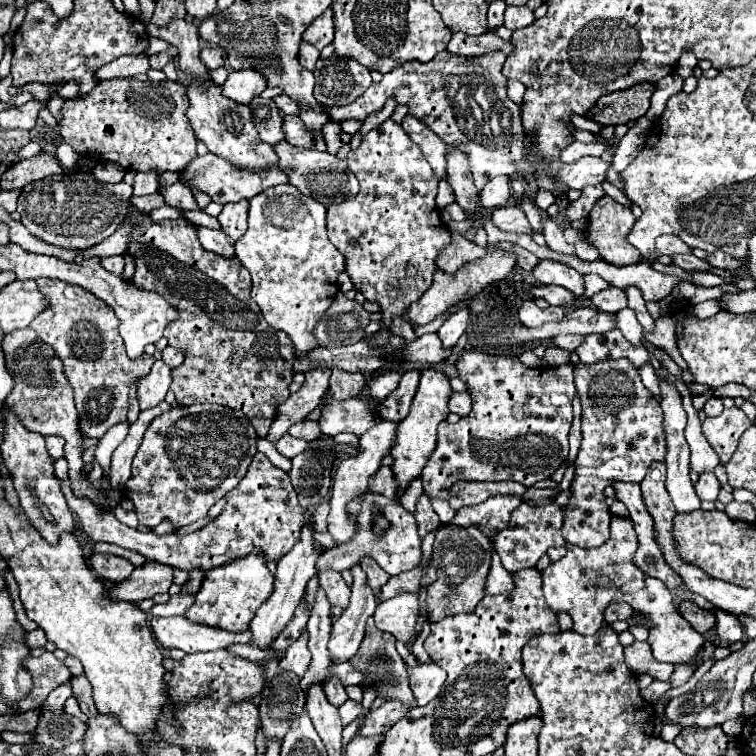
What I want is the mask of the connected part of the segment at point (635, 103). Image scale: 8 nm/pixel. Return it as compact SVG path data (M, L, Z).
M639 84L627 90L617 90L607 96L601 96L601 100L597 100L597 104L585 114L585 118L601 126L615 126L627 124L629 120L637 120L649 110L653 90L653 84Z

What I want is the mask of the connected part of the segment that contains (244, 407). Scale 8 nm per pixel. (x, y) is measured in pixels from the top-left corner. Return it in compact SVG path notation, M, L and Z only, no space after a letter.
M131 208L129 216L137 218L141 224L135 228L129 246L129 252L135 254L137 266L131 278L133 286L165 296L165 300L169 300L179 312L177 324L165 328L165 338L169 340L169 344L187 350L185 362L173 370L171 390L175 392L177 402L181 406L211 402L239 410L251 420L257 434L265 438L277 406L283 404L291 394L289 384L293 382L293 370L289 368L289 364L293 362L295 352L293 344L289 344L289 338L283 332L277 332L275 328L269 328L269 324L265 324L257 304L251 298L249 270L245 270L245 266L237 258L225 260L213 252L207 252L197 238L195 226L183 218L153 224L149 214L137 212L135 208Z

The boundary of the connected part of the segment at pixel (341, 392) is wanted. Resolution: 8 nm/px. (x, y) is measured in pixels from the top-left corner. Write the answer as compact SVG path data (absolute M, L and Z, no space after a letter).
M333 368L331 380L329 380L329 390L333 392L335 400L349 400L357 398L365 386L365 376L361 374L351 374L351 372L341 372L339 368Z

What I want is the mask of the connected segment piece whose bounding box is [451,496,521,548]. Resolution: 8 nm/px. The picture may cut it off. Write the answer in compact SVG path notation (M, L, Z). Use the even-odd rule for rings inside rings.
M491 496L489 500L477 506L461 508L461 512L457 512L451 524L463 528L467 526L481 528L481 532L489 538L489 544L493 548L493 536L509 528L511 512L517 508L517 504L521 504L519 496Z

